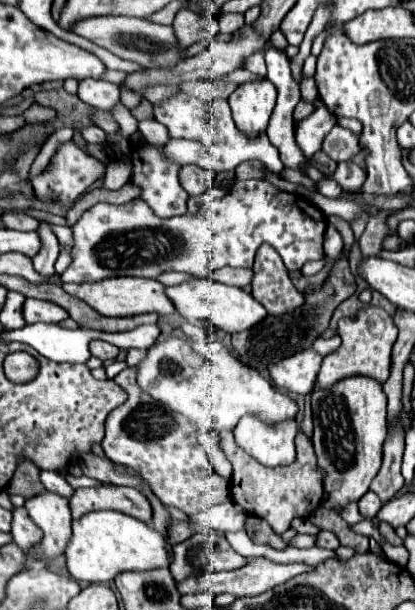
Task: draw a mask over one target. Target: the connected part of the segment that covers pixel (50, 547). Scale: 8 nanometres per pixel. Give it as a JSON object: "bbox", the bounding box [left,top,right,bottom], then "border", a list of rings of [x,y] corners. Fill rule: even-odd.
{"bbox":[25,491,73,569],"border":[[[45,491],[43,495],[37,495],[35,499],[27,499],[25,509],[31,521],[43,533],[43,539],[35,543],[31,551],[25,553],[27,555],[25,569],[49,567],[59,555],[65,553],[69,539],[73,535],[69,501],[51,491]]]}

